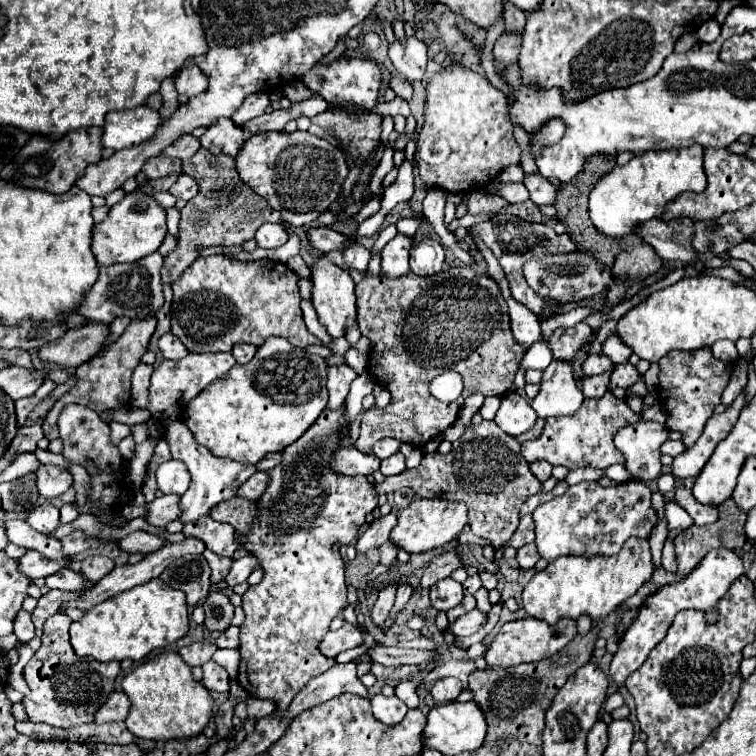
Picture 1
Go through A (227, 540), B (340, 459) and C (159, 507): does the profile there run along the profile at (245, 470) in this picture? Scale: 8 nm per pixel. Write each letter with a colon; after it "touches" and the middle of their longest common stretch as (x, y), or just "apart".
A: touches (196, 520)
B: apart
C: touches (178, 507)

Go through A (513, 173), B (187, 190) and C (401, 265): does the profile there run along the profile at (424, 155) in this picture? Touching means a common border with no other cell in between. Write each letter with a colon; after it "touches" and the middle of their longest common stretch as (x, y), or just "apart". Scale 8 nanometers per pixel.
A: touches (505, 168)
B: apart
C: apart

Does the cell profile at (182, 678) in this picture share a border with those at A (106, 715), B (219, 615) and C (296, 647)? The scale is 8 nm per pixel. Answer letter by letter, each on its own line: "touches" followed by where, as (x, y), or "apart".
A: touches (130, 702)
B: apart
C: apart

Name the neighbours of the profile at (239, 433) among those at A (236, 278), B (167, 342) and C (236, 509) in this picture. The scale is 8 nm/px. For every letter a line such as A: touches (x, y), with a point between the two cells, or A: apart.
A: touches (286, 339)
B: apart
C: apart

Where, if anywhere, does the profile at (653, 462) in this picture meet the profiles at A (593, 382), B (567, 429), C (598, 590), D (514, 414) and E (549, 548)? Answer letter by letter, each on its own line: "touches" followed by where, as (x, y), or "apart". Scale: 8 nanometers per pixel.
A: apart
B: touches (614, 436)
C: apart
D: apart
E: touches (636, 480)

